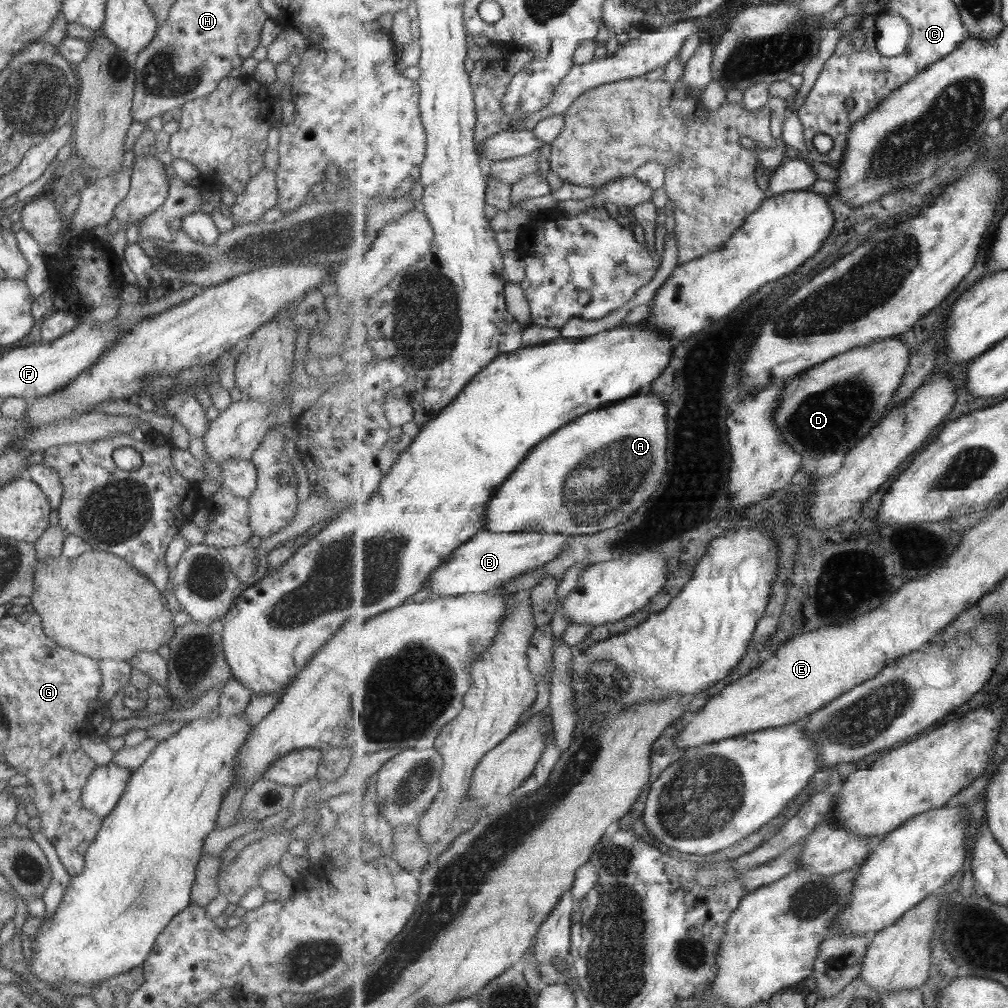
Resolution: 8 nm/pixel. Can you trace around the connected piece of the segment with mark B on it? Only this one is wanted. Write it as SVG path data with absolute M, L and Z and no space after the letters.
M480 530L433 572L428 586L434 597L477 594L499 589L505 582L551 562L569 542L571 535L551 532L495 533Z

